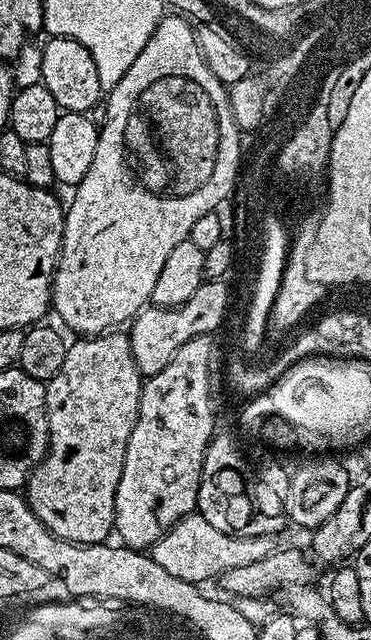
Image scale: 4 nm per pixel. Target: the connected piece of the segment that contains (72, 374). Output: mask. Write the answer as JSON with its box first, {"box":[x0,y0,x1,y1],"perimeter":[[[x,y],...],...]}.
{"box":[26,329,142,543],"perimeter":[[[113,329],[103,335],[93,335],[91,337],[80,337],[68,343],[66,361],[62,361],[62,369],[54,373],[52,379],[47,380],[44,392],[46,393],[46,413],[48,414],[48,449],[49,452],[32,468],[26,479],[28,491],[26,498],[30,509],[40,518],[42,525],[50,529],[60,539],[65,539],[71,543],[102,543],[111,536],[116,522],[116,494],[118,493],[118,481],[122,477],[122,465],[126,457],[126,445],[130,441],[130,433],[134,433],[134,425],[138,421],[138,409],[140,408],[140,388],[142,386],[142,376],[140,370],[136,368],[134,353],[130,349],[130,341],[123,330]]]}

